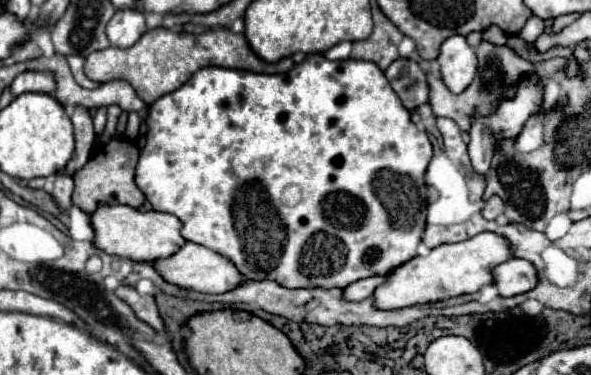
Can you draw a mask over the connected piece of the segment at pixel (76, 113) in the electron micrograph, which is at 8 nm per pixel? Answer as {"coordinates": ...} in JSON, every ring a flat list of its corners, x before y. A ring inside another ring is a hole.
{"coordinates":[[75,107,71,111,71,121,75,127,75,153,73,153,73,159,69,161,69,165,65,167,67,173,79,171,89,161,89,153,91,153,91,147,95,141,93,117,85,107]]}

